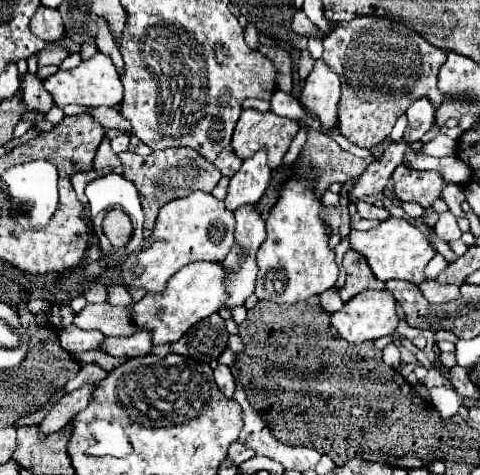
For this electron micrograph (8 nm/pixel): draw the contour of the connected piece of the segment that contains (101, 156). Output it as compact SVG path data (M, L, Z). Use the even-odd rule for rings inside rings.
M104 138L98 146L98 150L96 150L96 156L94 156L94 170L102 170L102 168L108 168L108 166L120 166L120 160L112 152L110 140Z

